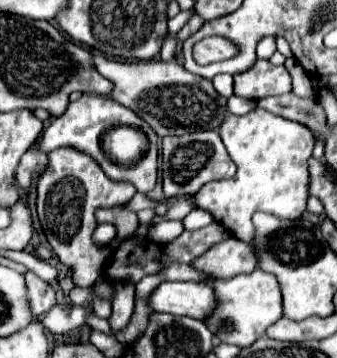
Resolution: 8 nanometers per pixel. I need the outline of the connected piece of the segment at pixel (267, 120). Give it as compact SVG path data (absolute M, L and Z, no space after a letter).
M254 109L242 117L228 115L218 127L220 139L234 159L238 171L232 179L222 183L206 183L192 199L178 199L168 207L168 213L154 217L150 223L140 223L132 239L144 239L148 229L160 221L178 219L178 211L204 209L220 225L224 225L240 241L250 241L254 227L252 215L266 211L282 219L298 219L306 209L308 199L308 157L314 149L314 135L308 127L272 115L264 109Z

